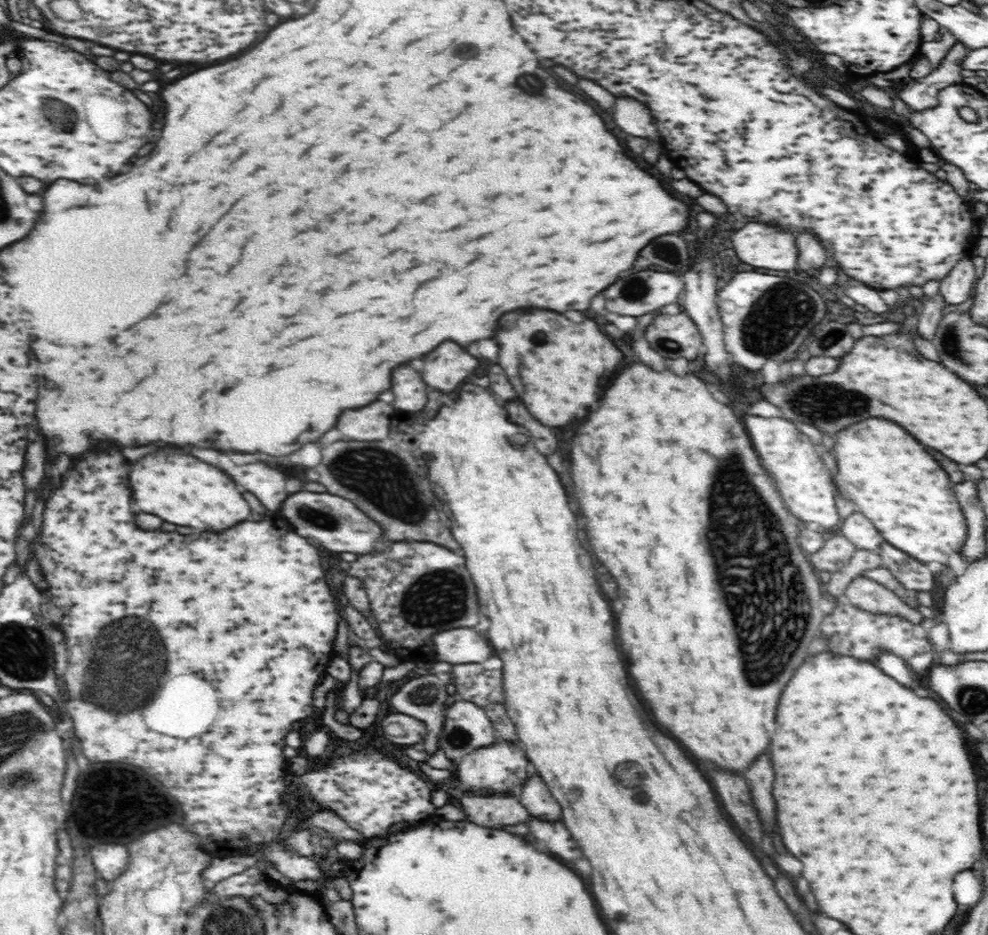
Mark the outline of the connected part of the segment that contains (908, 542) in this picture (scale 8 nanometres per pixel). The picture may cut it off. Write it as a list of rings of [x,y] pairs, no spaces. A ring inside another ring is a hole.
[[[870,418],[866,422],[850,426],[848,430],[842,430],[836,438],[838,444],[835,446],[834,456],[842,478],[838,486],[854,502],[856,510],[868,516],[868,520],[882,532],[880,535],[884,540],[924,564],[940,562],[948,565],[948,558],[952,554],[962,552],[968,538],[968,523],[964,511],[954,496],[946,472],[908,432],[904,432],[894,422]]]

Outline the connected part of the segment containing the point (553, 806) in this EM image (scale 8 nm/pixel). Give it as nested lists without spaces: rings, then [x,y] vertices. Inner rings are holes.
[[[536,774],[528,776],[522,784],[518,785],[516,798],[522,801],[523,806],[528,806],[528,811],[534,816],[538,814],[548,814],[546,820],[562,820],[560,814],[560,804],[554,800],[554,796],[548,792],[546,782]]]

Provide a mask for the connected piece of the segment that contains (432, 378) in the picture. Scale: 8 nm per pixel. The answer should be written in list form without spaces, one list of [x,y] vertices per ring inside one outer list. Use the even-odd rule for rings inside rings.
[[[444,342],[430,358],[426,358],[426,370],[422,376],[432,390],[450,394],[458,390],[476,368],[478,360],[474,356],[454,342]]]

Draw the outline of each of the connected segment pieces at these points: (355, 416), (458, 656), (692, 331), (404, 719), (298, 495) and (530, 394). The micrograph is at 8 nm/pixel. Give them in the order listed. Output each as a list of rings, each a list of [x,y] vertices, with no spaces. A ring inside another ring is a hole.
[[[372,402],[362,410],[350,410],[340,416],[338,428],[342,430],[346,440],[380,440],[388,435],[390,416],[394,413],[394,406],[388,402]]]
[[[472,628],[446,630],[432,638],[436,642],[436,658],[440,662],[450,664],[470,664],[484,662],[492,656],[492,648],[484,636],[474,632]]]
[[[660,314],[646,330],[648,346],[664,358],[688,358],[696,360],[702,346],[696,324],[686,316]]]
[[[388,714],[382,720],[382,732],[394,744],[416,744],[424,738],[424,726],[420,724],[424,722],[416,722],[406,714]]]
[[[294,492],[280,504],[280,514],[290,522],[296,534],[316,540],[330,552],[350,552],[357,555],[376,552],[374,546],[378,536],[384,537],[384,530],[376,526],[378,522],[364,516],[353,502],[330,493]]]
[[[520,310],[506,318],[512,326],[498,340],[500,364],[522,402],[544,426],[560,428],[576,422],[596,402],[600,384],[608,382],[624,362],[620,346],[612,344],[610,336],[592,320],[574,324],[566,316],[548,310]]]

